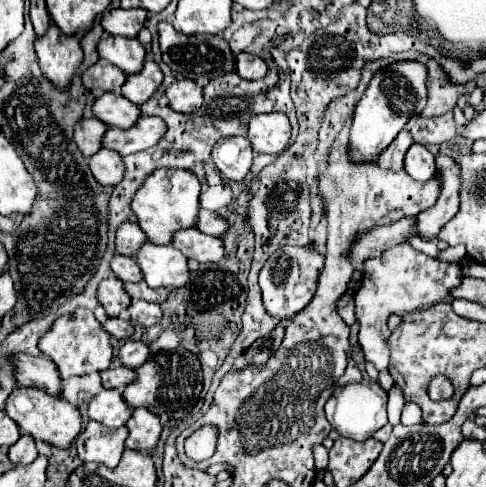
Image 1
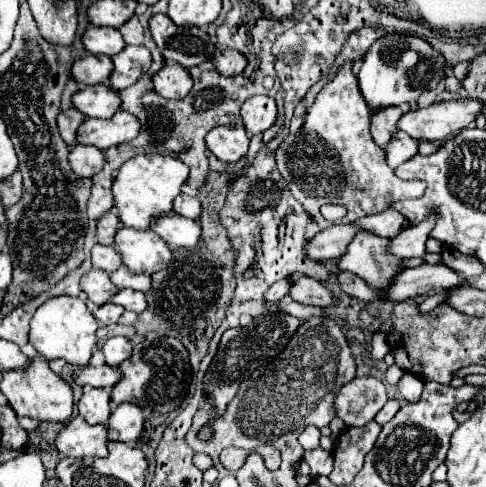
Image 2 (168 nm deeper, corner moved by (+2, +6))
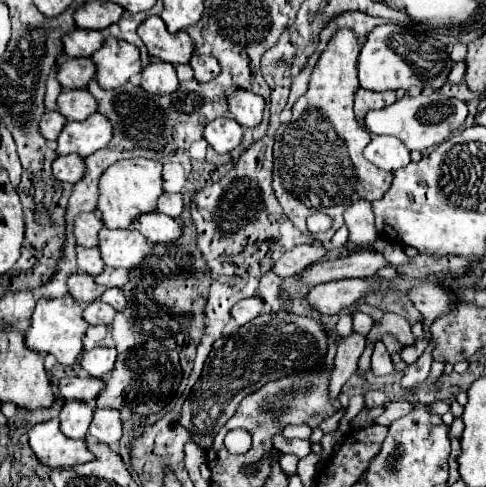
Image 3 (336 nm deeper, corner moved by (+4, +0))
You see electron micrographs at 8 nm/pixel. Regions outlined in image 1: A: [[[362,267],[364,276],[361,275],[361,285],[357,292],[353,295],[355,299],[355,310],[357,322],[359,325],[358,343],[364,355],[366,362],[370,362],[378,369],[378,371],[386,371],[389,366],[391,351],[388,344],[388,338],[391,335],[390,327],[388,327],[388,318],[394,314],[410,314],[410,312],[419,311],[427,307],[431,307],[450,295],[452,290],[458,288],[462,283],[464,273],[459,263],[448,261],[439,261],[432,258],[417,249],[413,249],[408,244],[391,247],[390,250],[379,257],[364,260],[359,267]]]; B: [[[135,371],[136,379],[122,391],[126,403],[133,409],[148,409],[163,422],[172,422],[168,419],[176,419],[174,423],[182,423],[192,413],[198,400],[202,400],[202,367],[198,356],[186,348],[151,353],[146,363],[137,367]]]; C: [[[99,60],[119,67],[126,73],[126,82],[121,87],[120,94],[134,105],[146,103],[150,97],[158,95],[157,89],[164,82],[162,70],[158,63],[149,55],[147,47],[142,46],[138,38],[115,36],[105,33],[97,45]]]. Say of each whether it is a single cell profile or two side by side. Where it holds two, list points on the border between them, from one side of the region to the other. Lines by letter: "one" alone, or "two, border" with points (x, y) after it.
A: one
B: one
C: two, border (148, 56), (144, 59), (143, 66), (139, 71), (127, 76)

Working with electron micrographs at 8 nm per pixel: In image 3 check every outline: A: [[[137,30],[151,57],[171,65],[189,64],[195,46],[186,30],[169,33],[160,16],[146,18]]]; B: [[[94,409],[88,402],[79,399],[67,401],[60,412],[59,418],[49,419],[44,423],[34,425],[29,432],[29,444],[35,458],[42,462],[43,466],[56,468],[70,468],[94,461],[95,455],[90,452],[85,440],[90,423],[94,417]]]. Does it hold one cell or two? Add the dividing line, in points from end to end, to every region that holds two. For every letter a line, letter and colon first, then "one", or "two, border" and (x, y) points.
A: one
B: two, border (59, 418), (58, 425), (64, 434), (75, 439), (84, 438)

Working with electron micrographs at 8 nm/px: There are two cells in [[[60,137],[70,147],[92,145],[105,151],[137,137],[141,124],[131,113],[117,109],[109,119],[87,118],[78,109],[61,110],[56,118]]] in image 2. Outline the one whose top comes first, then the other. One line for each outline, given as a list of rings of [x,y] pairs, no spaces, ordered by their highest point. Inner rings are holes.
[[[66,109],[66,111],[61,110],[61,113],[56,118],[57,129],[60,133],[60,137],[65,141],[70,147],[77,144],[76,133],[77,130],[82,125],[82,122],[87,117],[80,113],[78,109]]]
[[[117,109],[109,119],[86,118],[76,133],[77,144],[92,145],[105,151],[137,137],[141,124],[131,113]]]

